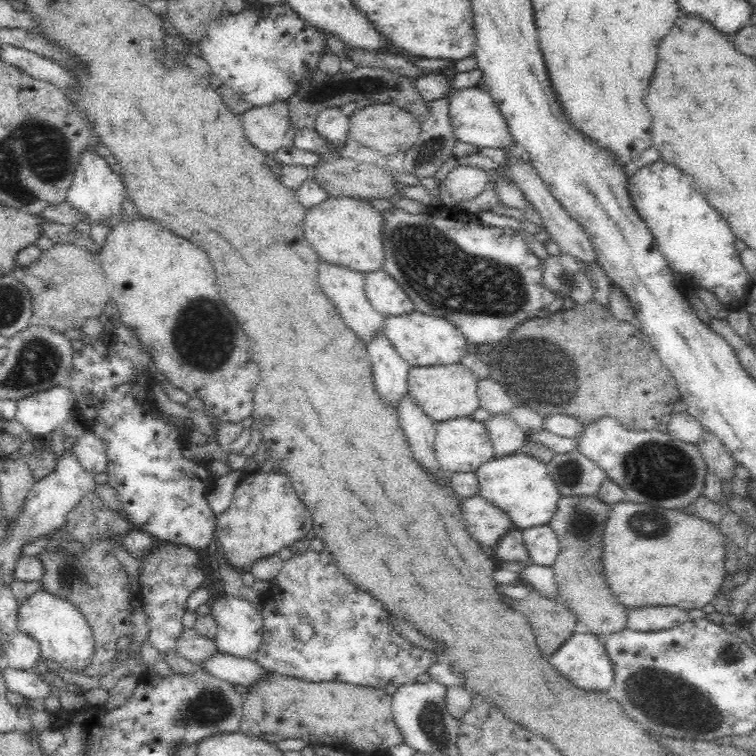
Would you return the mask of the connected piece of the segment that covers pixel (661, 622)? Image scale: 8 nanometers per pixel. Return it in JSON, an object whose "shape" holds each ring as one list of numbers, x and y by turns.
{"shape":[[645,606,628,610,626,628,635,631,668,630,688,619,687,611,678,607]]}

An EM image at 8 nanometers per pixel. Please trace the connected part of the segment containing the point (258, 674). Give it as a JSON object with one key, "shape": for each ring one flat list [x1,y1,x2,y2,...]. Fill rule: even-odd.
{"shape":[[216,650,210,658,204,658,198,664,204,673,208,673,222,681,242,686,250,686,266,676,266,669,262,668,252,658,238,658]]}

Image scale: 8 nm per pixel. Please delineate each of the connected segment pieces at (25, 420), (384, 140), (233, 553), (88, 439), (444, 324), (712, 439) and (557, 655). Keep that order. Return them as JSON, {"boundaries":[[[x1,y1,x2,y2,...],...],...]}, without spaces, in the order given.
{"boundaries":[[[53,386,17,401,13,420,25,426,28,437,49,438,53,430,75,418,76,399,69,386]],[[364,103,349,116,348,138,350,143,367,146,382,154,407,151,417,140,421,131,421,119,396,103]],[[281,470,274,473,259,471,238,483,231,504,217,514,214,538,220,542,230,566,244,572,257,560,279,554,282,548,290,547,312,528,310,511,298,498,290,477]],[[88,430,77,438,72,451,88,472,104,473,109,465,106,447,98,437,94,436,94,433]],[[412,311,385,317,382,331,390,345,411,368,455,364,467,354,464,335,452,323,433,314]],[[706,430,695,442,695,445,701,452,707,468,714,472,719,479,730,479,735,475,734,465,737,462,715,434]],[[572,633,562,646,552,653,550,664,574,686,582,690,608,690,613,686,613,666,600,638,594,633]]]}

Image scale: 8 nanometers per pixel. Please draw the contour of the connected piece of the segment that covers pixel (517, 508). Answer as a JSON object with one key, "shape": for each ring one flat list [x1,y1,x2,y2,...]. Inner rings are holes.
{"shape":[[524,451,489,460,479,466,475,473,478,477,479,496,506,512,518,529,548,525,562,496,548,467]]}

